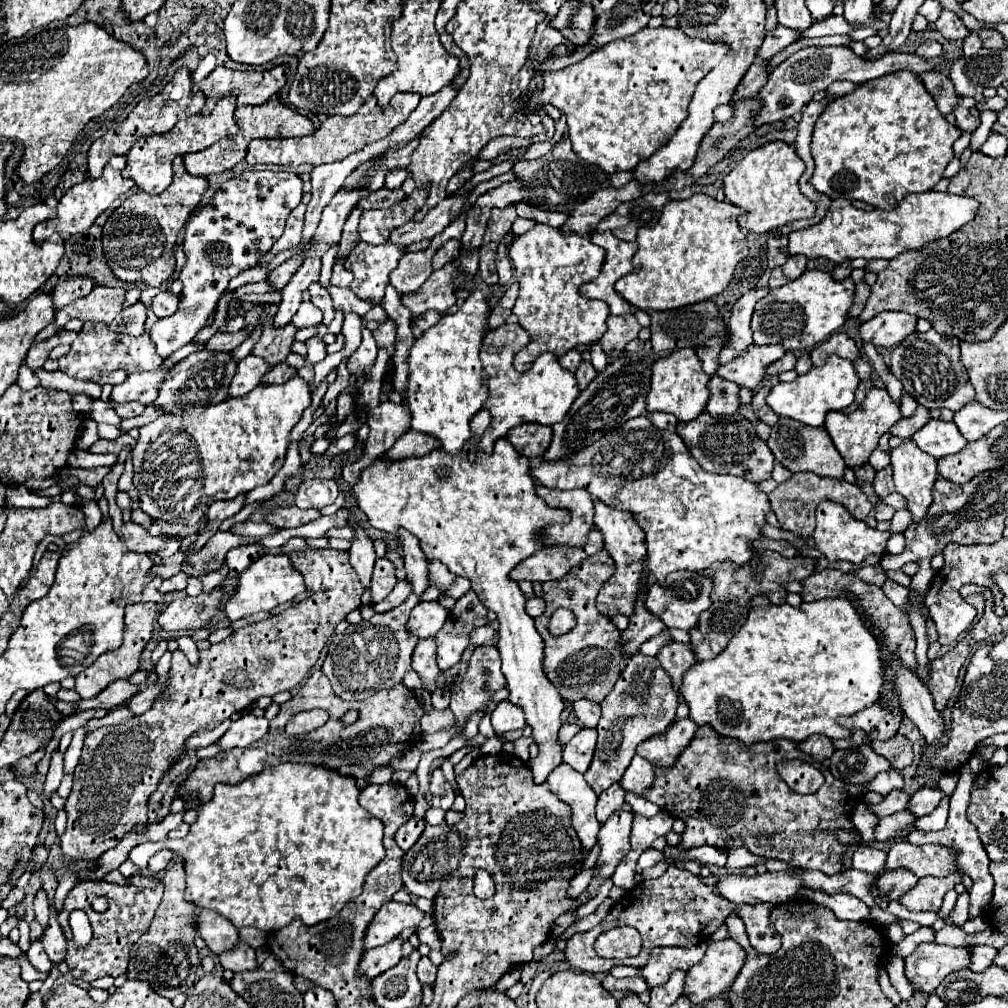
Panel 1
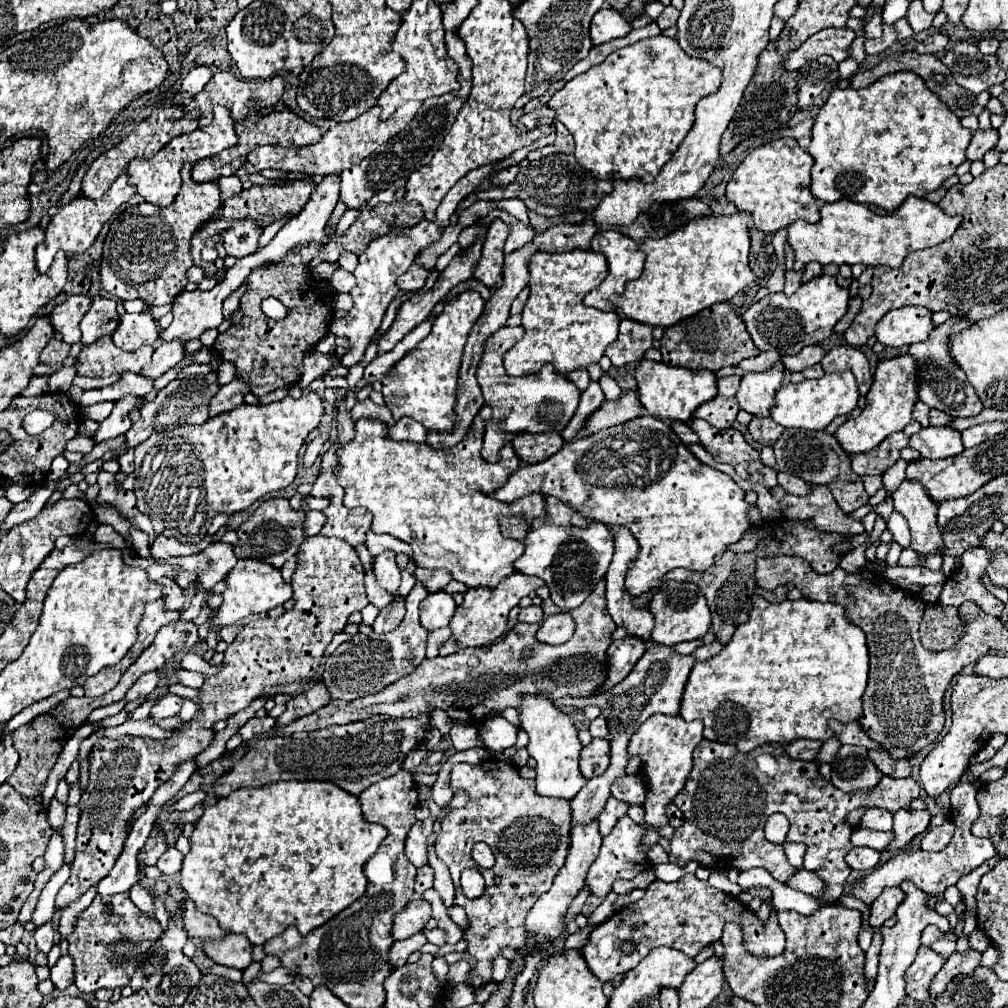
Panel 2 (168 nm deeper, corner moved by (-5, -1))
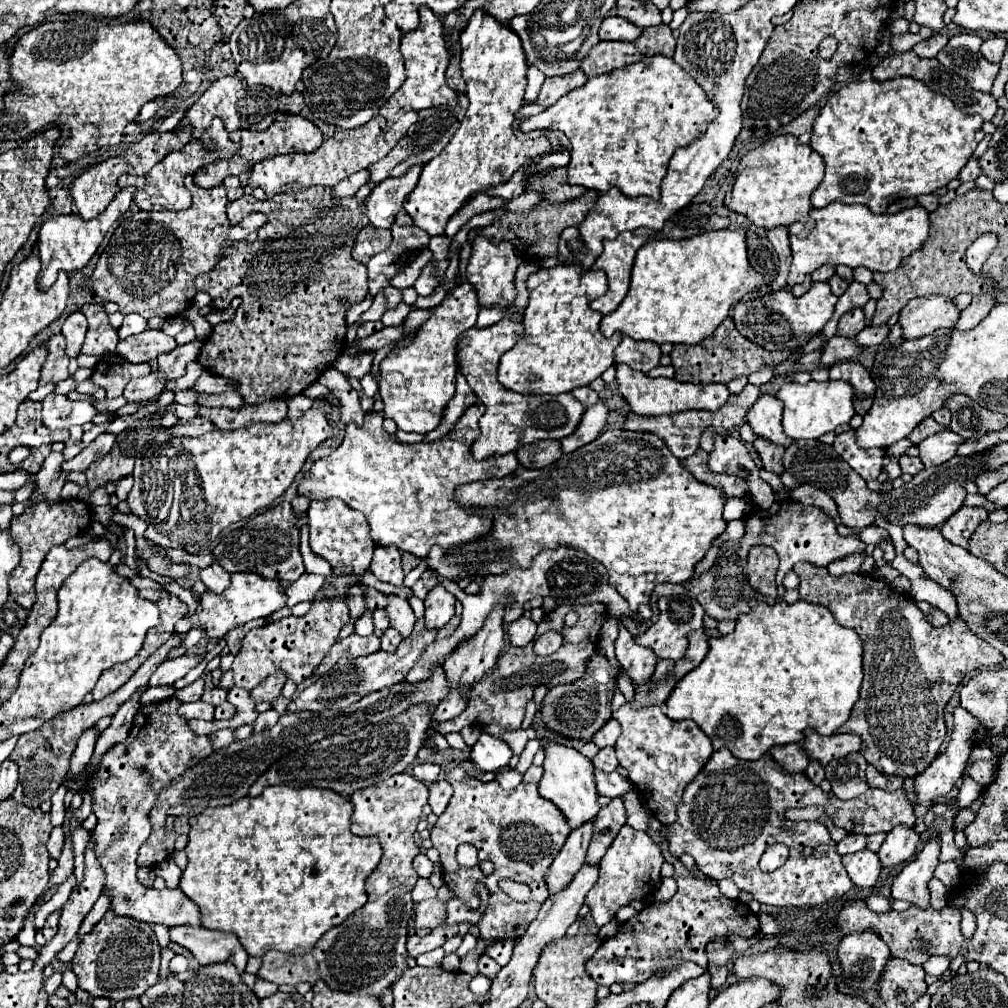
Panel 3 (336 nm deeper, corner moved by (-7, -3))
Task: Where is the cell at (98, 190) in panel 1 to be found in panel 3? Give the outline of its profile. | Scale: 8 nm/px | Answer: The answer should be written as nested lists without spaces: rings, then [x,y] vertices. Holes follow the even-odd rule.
[[[136,187],[120,189],[116,193],[114,201],[108,205],[108,209],[104,213],[100,213],[100,217],[94,217],[92,221],[80,221],[80,217],[76,217],[76,215],[60,215],[60,217],[52,217],[46,223],[42,223],[40,231],[38,231],[38,257],[42,263],[38,287],[50,289],[50,285],[56,281],[60,271],[72,273],[72,271],[84,269],[88,265],[88,261],[92,259],[92,255],[98,251],[98,247],[100,247],[104,235],[108,233],[108,229],[112,227],[112,223],[124,211],[128,211],[128,207],[132,205],[134,193],[136,193]]]

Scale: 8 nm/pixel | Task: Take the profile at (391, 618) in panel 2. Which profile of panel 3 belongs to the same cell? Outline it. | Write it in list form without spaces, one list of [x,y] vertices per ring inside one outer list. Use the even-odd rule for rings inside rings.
[[[392,627],[386,629],[382,635],[382,651],[394,653],[398,649],[400,641],[402,641],[402,637],[400,637],[400,633],[396,633],[396,629],[392,629]]]

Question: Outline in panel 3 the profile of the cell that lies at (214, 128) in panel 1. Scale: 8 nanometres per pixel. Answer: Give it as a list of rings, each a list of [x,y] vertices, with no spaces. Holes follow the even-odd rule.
[[[216,117],[212,127],[206,129],[202,133],[200,139],[190,141],[184,149],[174,151],[172,155],[168,155],[164,161],[160,161],[158,165],[152,167],[152,171],[144,177],[134,177],[134,175],[122,175],[118,179],[118,187],[136,187],[134,193],[134,203],[138,205],[138,209],[142,211],[184,211],[192,205],[192,197],[188,193],[188,189],[184,187],[184,177],[186,175],[194,175],[198,169],[218,161],[218,159],[230,159],[240,151],[240,145],[232,143],[228,139],[228,131],[224,129],[224,123]]]

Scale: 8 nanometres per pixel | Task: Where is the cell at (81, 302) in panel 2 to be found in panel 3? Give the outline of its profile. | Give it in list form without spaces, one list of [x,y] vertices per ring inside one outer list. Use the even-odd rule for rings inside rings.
[[[80,311],[72,313],[64,325],[62,325],[62,335],[66,337],[66,355],[68,357],[78,357],[80,347],[84,343],[84,335],[86,335],[86,321],[84,315]]]

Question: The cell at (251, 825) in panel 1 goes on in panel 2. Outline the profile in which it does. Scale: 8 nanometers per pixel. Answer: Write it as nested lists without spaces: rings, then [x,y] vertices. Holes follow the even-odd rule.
[[[278,781],[256,789],[238,789],[230,793],[228,797],[218,799],[214,805],[204,807],[204,815],[198,819],[192,835],[190,835],[190,853],[184,857],[182,863],[182,887],[188,893],[188,899],[194,901],[196,909],[202,913],[208,913],[218,919],[218,923],[230,931],[230,933],[242,933],[250,939],[252,945],[262,945],[268,939],[280,935],[286,927],[296,925],[302,935],[308,935],[312,929],[324,925],[330,917],[344,911],[348,905],[352,905],[360,895],[366,891],[366,877],[364,877],[364,865],[366,861],[378,851],[382,841],[386,839],[388,829],[378,823],[368,823],[362,813],[360,799],[356,795],[350,795],[348,791],[342,791],[334,783],[326,781]]]

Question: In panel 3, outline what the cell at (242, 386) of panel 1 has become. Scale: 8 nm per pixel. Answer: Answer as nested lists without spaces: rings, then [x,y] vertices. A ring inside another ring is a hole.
[[[194,417],[194,419],[190,419],[188,423],[184,423],[184,425],[174,425],[174,427],[170,427],[170,435],[172,437],[198,437],[198,435],[202,435],[202,433],[206,433],[206,431],[212,431],[214,429],[214,425],[208,421],[208,419],[204,419],[204,417]]]

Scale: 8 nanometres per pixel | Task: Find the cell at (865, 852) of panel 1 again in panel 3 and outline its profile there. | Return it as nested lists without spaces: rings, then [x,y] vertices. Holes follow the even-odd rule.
[[[868,849],[860,851],[860,853],[844,855],[842,865],[846,867],[852,883],[858,887],[872,887],[880,875],[880,869],[882,869],[878,855]]]

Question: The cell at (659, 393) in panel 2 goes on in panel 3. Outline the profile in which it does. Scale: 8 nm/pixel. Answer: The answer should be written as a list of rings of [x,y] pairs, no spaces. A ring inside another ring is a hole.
[[[624,363],[616,365],[616,383],[618,383],[618,395],[628,403],[630,411],[638,415],[668,415],[688,409],[716,411],[720,405],[724,405],[724,401],[730,395],[724,385],[688,385],[666,377],[650,379],[644,373],[636,373]]]

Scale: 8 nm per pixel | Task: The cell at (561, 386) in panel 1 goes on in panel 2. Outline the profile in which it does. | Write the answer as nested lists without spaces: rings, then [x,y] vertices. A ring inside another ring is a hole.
[[[502,327],[496,331],[484,347],[484,355],[476,373],[476,379],[482,387],[482,395],[486,405],[492,407],[492,419],[486,421],[484,431],[484,447],[482,457],[486,461],[498,461],[500,449],[508,441],[514,439],[516,433],[528,431],[528,433],[544,433],[544,431],[562,431],[568,421],[572,419],[574,411],[578,409],[580,389],[562,373],[554,369],[554,365],[544,365],[536,375],[530,377],[510,377],[504,369],[504,353],[512,349],[516,343],[516,327]]]

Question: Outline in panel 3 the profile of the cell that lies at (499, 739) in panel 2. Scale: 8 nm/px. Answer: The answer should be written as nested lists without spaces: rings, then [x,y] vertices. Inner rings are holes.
[[[482,733],[478,743],[470,751],[470,761],[484,773],[502,771],[500,767],[506,767],[510,757],[512,757],[512,749],[504,741],[488,733]]]

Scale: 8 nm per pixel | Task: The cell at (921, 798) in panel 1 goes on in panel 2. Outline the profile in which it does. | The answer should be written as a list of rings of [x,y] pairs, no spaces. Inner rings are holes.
[[[898,809],[894,813],[894,833],[896,839],[890,843],[888,849],[902,849],[910,843],[910,839],[918,833],[924,833],[930,823],[930,811],[922,809]]]

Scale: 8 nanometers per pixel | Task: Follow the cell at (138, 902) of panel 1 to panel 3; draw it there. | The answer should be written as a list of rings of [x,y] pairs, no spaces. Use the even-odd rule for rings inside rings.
[[[108,911],[92,933],[84,937],[72,963],[78,985],[86,993],[114,1001],[136,999],[158,981],[160,947],[150,925],[128,921],[128,917],[116,917],[112,911]]]

